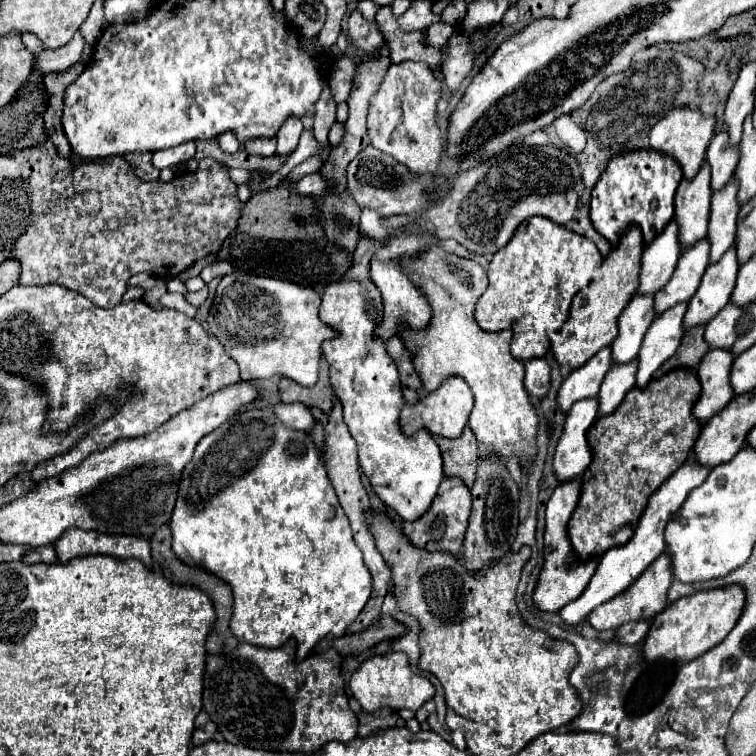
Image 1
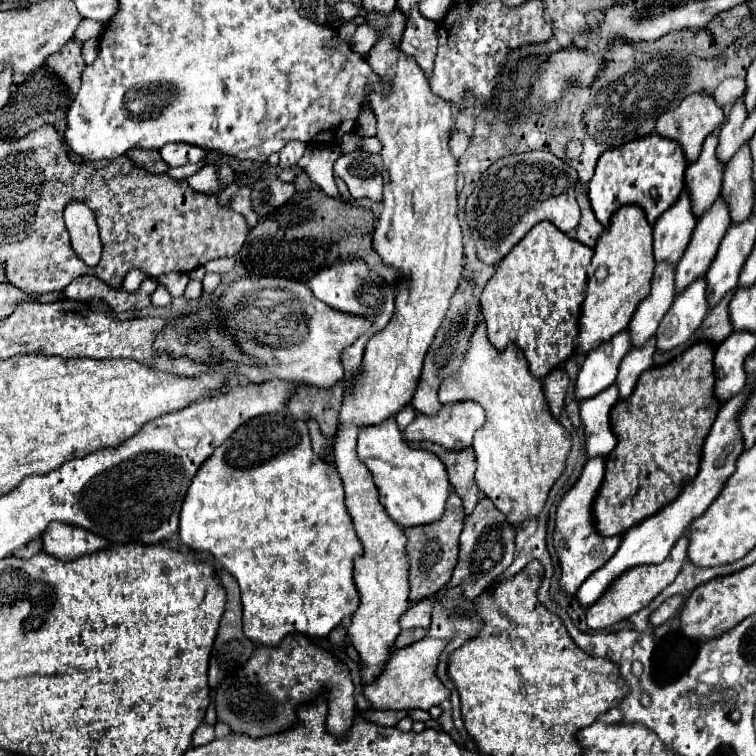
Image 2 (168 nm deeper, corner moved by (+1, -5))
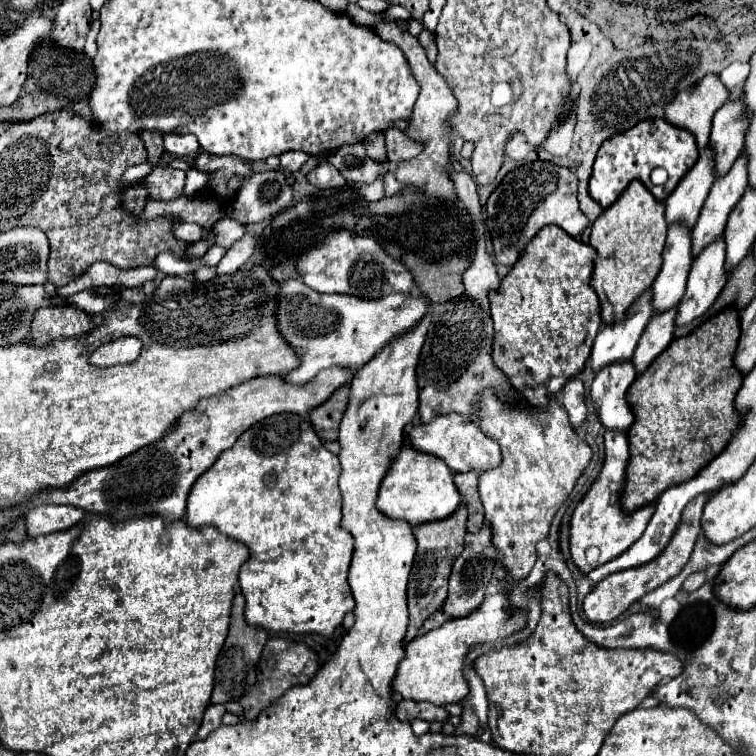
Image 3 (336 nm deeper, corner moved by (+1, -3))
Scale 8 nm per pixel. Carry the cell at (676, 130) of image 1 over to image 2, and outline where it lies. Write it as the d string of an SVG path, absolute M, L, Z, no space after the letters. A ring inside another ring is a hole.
M693 93L693 95L685 97L673 111L667 111L667 113L663 113L657 119L657 133L681 143L689 163L693 163L699 157L699 151L701 151L701 145L703 145L705 137L709 133L713 133L717 127L721 127L723 121L725 121L723 109L715 103L715 99L711 95L707 95L707 93Z

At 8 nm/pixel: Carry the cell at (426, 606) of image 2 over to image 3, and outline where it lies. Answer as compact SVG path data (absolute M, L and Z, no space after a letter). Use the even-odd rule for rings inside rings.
M487 523L483 525L483 529L479 533L467 533L465 535L465 549L453 563L453 571L449 577L449 591L447 591L447 599L441 607L441 611L453 619L465 617L471 611L475 611L485 597L485 589L493 577L493 569L499 563L497 559L499 557L497 557L497 549L493 545L493 531Z

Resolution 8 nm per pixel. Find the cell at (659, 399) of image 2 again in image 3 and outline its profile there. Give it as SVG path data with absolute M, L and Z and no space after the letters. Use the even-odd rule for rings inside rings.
M719 313L693 333L671 341L629 387L627 401L635 419L627 429L629 463L621 493L625 513L655 503L665 489L695 477L727 445L739 425L739 415L733 409L735 393L743 381L733 369L737 339L739 317Z

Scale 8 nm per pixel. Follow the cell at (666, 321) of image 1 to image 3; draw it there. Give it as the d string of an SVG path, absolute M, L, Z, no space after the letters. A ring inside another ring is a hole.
M723 239L705 247L705 251L693 261L687 291L677 305L675 327L689 325L693 319L701 317L717 299L727 275L723 275Z

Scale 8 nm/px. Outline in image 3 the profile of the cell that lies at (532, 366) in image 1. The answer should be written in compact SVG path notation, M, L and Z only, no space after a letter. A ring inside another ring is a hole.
M573 377L565 383L563 391L561 391L561 403L569 415L569 421L573 427L581 425L585 421L587 415L587 407L585 407L585 387L581 383L579 377Z

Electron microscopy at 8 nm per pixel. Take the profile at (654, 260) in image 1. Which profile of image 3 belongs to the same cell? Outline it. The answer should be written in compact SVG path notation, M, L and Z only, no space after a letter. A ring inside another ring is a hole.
M705 149L697 163L689 169L689 173L679 181L671 197L665 201L665 221L667 225L687 225L693 229L699 211L707 199L707 193L713 185L713 161L711 161L711 151Z

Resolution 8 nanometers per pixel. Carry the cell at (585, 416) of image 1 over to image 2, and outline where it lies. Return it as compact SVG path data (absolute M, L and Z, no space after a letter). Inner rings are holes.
M611 385L607 391L601 391L599 395L581 401L581 421L585 425L587 433L587 453L589 457L595 455L607 455L611 449L615 449L617 439L611 431L611 407L619 401L619 391Z

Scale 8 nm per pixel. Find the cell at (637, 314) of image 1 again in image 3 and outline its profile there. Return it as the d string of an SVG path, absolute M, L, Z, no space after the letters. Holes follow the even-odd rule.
M683 225L669 227L661 273L651 285L653 313L665 313L679 305L691 263L691 231Z

